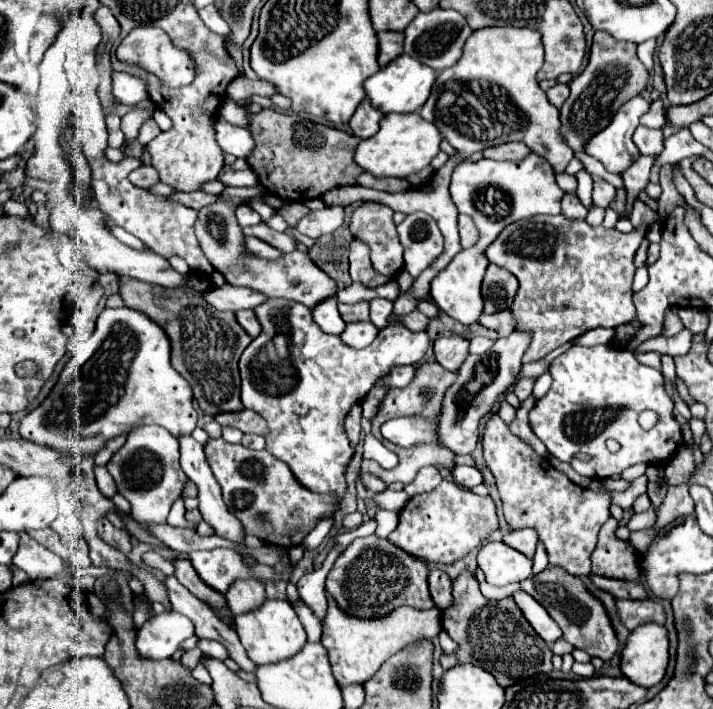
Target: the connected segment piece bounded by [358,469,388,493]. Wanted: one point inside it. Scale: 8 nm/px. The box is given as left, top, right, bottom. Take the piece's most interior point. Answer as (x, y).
(371, 482)

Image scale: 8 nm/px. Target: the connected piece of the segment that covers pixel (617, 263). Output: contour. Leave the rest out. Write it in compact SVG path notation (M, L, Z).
M536 215L508 225L498 235L498 239L488 245L488 251L484 251L486 259L508 269L520 281L520 289L510 311L514 309L516 331L530 333L530 345L522 359L524 363L548 355L556 347L594 327L618 327L636 319L636 307L632 303L632 279L636 271L634 253L640 247L644 235L646 227L634 229L632 233L618 233L616 229L612 231L604 227L590 227L586 221L566 219L562 215Z

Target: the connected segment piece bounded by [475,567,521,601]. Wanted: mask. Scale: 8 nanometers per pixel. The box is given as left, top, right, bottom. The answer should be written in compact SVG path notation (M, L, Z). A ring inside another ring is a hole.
M479 567L476 568L475 575L479 582L480 591L487 599L490 599L491 601L499 601L500 599L503 599L504 597L512 595L513 593L521 590L519 583L510 584L505 587L496 587L488 584L485 581L483 571Z

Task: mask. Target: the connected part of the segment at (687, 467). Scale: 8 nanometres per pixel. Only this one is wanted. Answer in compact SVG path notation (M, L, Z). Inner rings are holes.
M684 445L676 457L670 459L664 471L664 481L668 485L682 485L690 479L690 473L694 471L694 457L692 457L692 447Z

